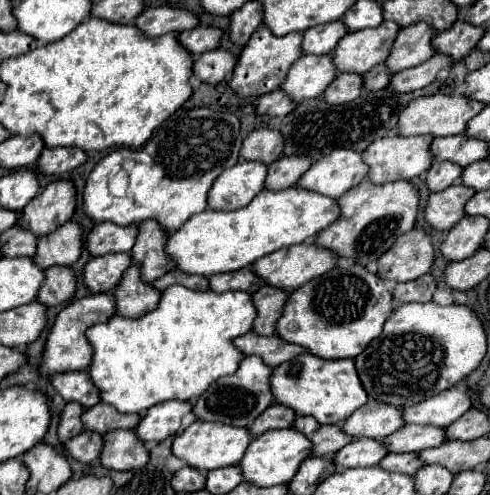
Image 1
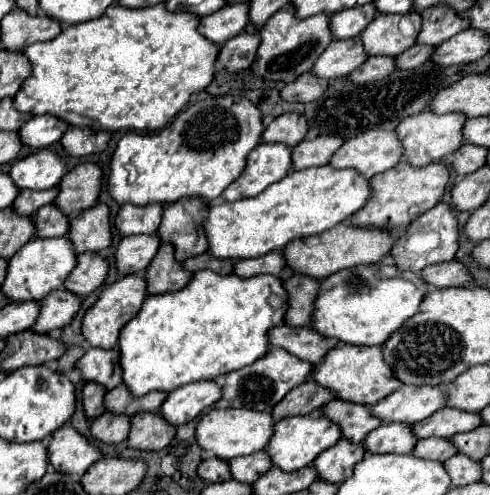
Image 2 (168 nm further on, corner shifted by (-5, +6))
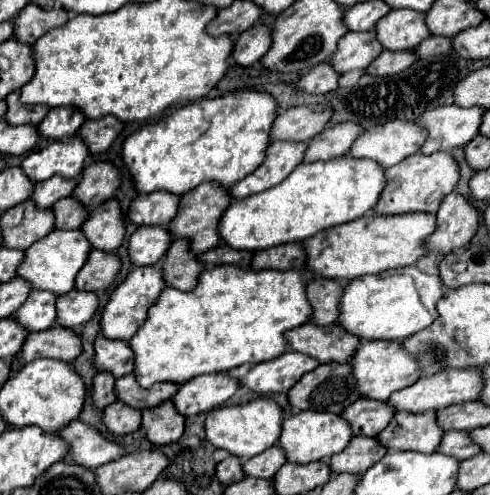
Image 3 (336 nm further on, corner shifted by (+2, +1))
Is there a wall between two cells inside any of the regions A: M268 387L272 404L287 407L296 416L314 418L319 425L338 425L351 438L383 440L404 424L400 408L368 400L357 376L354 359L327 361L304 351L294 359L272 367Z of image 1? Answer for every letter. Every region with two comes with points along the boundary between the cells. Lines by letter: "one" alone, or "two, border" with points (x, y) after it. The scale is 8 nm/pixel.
A: two, border (368, 400), (359, 406), (341, 426)

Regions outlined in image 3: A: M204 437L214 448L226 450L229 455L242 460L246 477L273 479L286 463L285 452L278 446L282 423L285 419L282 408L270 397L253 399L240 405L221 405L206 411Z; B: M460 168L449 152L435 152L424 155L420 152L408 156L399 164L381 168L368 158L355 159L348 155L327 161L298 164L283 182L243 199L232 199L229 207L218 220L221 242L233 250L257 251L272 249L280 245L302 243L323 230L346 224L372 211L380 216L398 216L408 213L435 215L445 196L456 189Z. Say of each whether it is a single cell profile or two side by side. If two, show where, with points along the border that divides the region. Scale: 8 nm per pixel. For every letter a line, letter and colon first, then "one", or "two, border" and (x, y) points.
A: two, border (277, 445), (271, 445), (260, 453), (242, 460)
B: two, border (384, 169), (385, 182), (372, 210)

